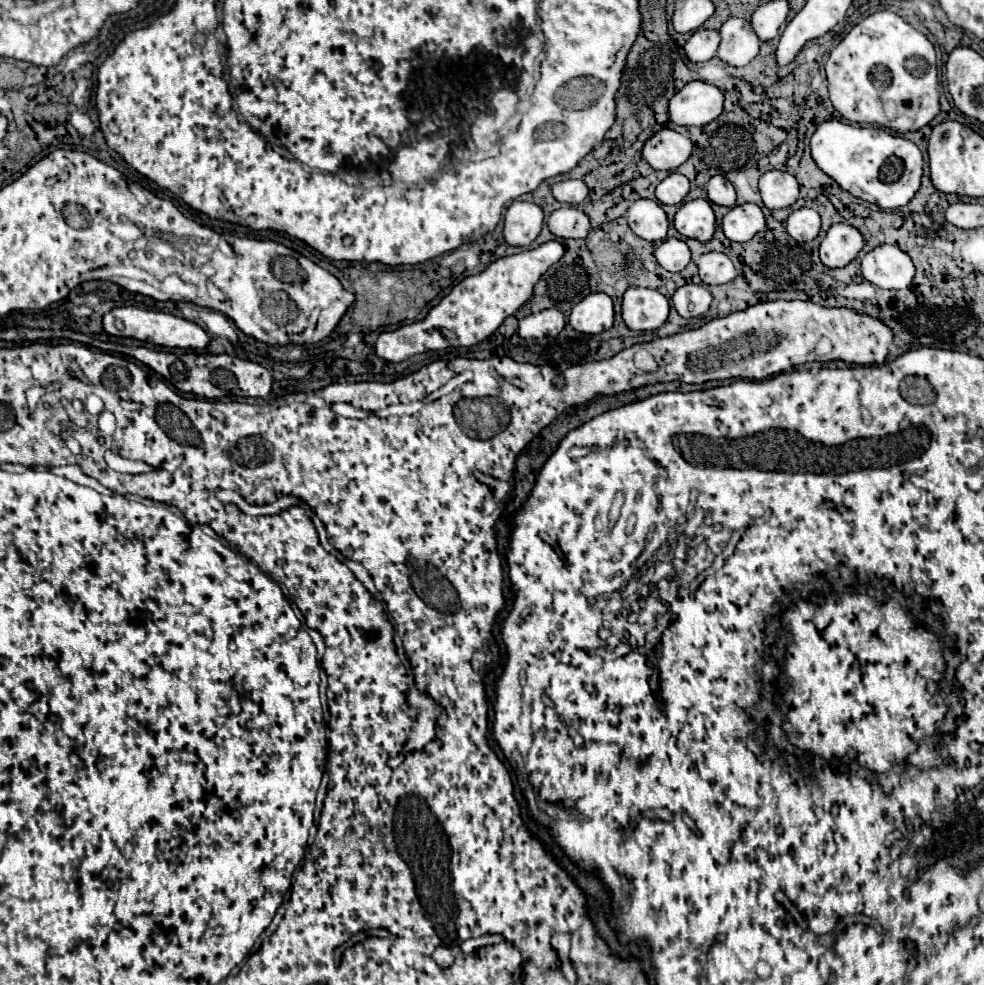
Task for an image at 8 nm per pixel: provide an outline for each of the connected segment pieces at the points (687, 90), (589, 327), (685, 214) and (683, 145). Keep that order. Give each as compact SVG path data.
M688 82L668 104L668 116L678 126L706 126L724 110L724 94L708 82Z
M602 292L586 296L572 308L568 322L576 332L584 334L600 334L604 330L610 330L614 324L612 298L604 296Z
M702 198L690 200L682 204L682 208L676 212L674 226L686 238L708 242L714 236L714 228L716 228L714 210L710 208L708 200Z
M672 128L658 130L650 140L646 140L642 148L642 158L648 166L652 166L654 170L668 170L668 172L684 164L690 154L692 154L692 142Z

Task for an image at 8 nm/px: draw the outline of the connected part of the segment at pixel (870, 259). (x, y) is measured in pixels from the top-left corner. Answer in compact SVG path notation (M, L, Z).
M882 244L862 258L862 276L882 290L904 290L914 278L914 264L900 248Z

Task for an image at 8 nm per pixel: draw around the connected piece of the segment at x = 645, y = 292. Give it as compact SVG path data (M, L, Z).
M628 288L622 296L622 318L630 330L656 330L668 318L668 300L650 288Z

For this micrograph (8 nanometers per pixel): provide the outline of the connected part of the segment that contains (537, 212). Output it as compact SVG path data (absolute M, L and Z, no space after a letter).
M516 200L504 214L504 240L510 246L528 246L542 230L544 214L534 202Z

